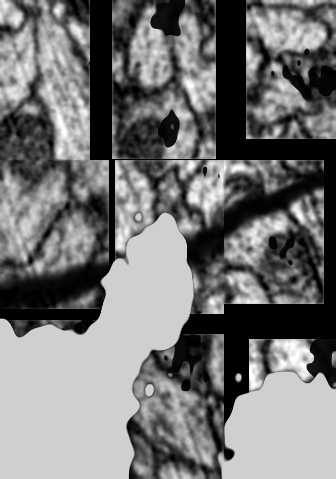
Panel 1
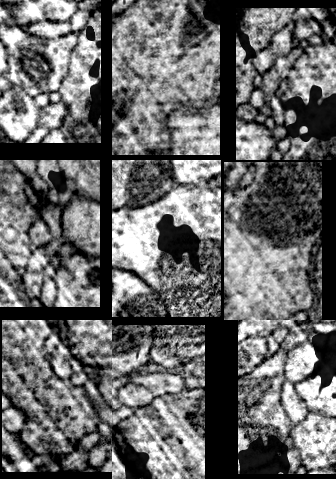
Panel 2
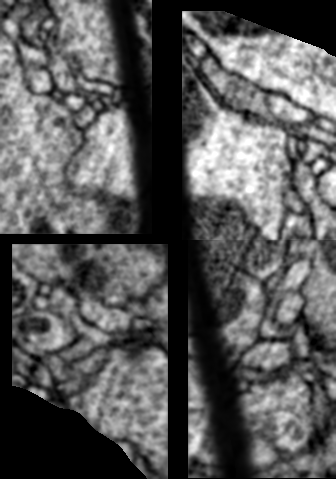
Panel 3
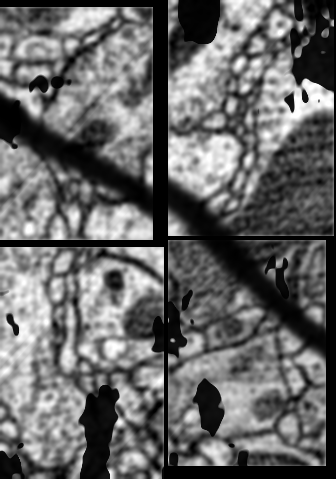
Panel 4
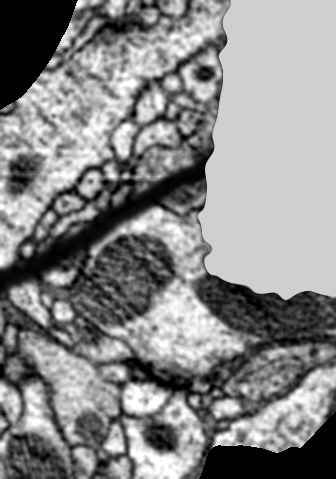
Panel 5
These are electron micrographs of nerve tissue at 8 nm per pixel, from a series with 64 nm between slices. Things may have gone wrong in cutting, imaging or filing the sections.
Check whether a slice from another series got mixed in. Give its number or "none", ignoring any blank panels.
1

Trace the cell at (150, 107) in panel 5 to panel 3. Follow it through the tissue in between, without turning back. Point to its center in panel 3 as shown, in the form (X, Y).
(41, 333)

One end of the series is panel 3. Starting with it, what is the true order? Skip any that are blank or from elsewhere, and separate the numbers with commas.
3, 2, 4, 5

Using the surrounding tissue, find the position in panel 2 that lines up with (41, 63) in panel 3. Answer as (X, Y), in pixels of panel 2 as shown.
(280, 51)

